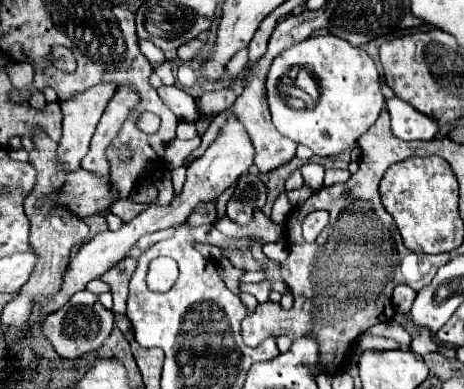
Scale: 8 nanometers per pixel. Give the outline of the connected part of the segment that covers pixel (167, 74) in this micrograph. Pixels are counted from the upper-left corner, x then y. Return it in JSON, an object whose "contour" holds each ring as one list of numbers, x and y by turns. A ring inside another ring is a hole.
{"contour":[[166,60,162,65,154,67,154,72,159,76,163,85,172,86,176,83,173,63]]}

